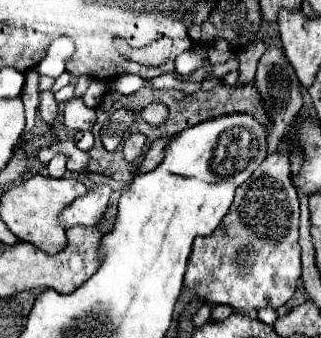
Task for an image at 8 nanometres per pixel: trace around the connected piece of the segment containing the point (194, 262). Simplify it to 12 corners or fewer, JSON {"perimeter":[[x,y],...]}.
{"perimeter":[[276,150],[196,238],[184,286],[238,312],[302,276],[298,194]]}

